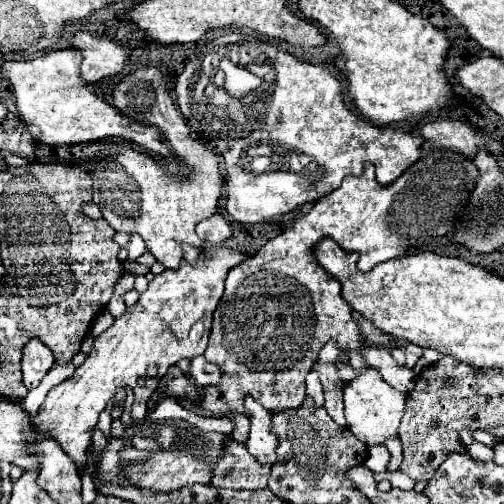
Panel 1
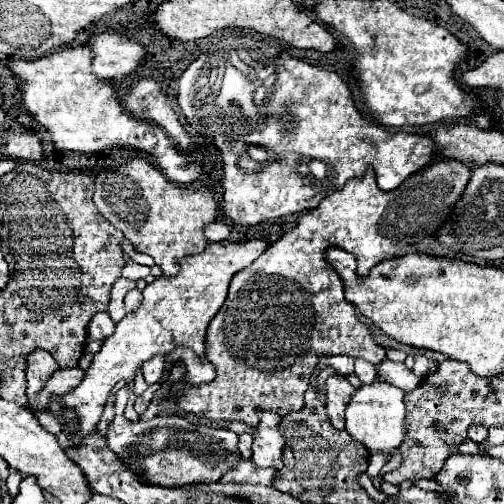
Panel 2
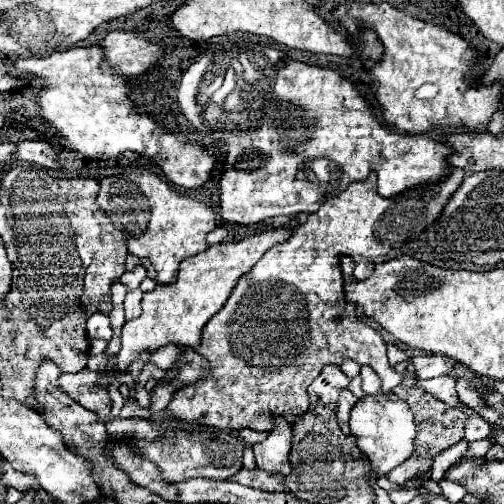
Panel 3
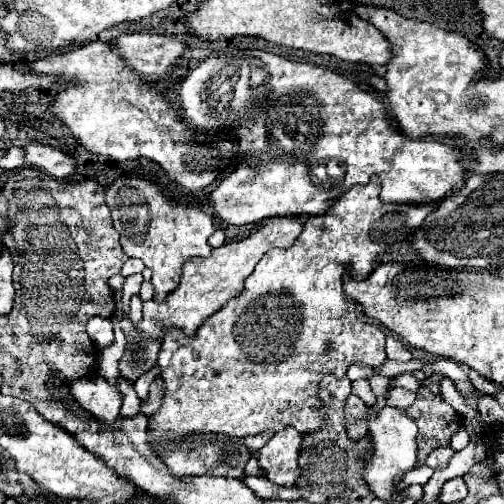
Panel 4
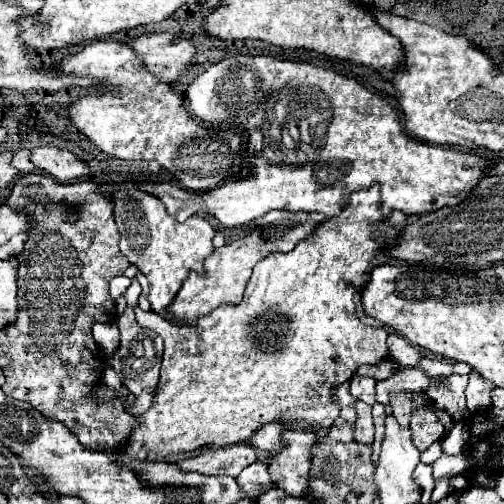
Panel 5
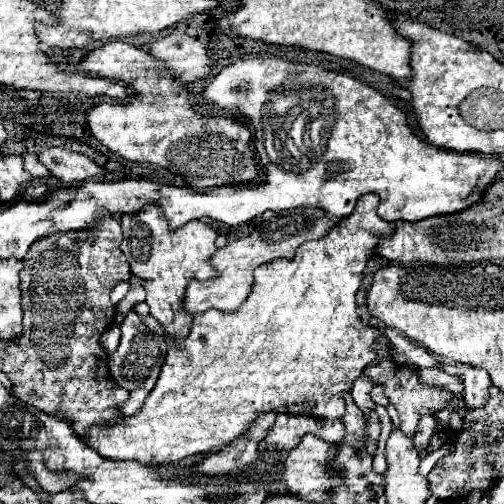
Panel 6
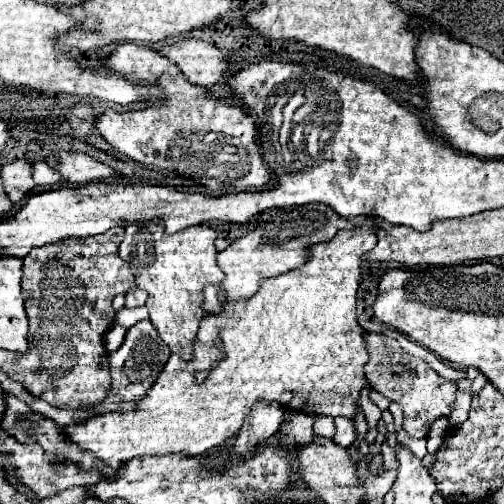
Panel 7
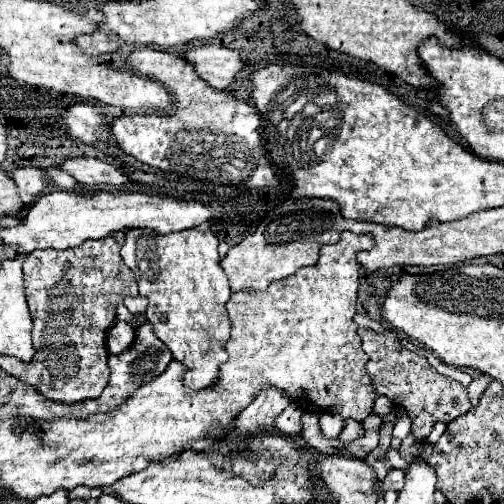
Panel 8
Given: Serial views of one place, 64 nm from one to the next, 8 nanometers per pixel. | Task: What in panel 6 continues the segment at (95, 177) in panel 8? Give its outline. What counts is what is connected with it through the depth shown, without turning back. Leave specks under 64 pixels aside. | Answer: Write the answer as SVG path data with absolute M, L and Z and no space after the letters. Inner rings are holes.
M48 148L38 158L52 172L52 176L64 184L80 184L102 174L102 168L94 160L72 150Z

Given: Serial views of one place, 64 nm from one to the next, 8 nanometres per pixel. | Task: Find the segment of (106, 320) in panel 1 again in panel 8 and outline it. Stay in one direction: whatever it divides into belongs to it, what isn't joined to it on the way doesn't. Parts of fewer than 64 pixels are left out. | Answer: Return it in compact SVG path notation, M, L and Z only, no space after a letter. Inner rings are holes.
M116 320L112 324L112 328L108 330L106 348L108 348L110 354L126 352L134 342L136 342L136 328L126 324L126 322L122 322L122 320Z

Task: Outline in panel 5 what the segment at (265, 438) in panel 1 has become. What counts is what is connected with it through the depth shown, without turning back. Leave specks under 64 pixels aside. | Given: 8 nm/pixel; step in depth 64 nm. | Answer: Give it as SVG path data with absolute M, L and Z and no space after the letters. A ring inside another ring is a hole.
M288 430L284 432L284 438L288 440L288 446L280 454L276 454L268 464L272 482L290 496L308 498L312 494L308 484L312 466L312 446L318 442L318 436L314 432Z

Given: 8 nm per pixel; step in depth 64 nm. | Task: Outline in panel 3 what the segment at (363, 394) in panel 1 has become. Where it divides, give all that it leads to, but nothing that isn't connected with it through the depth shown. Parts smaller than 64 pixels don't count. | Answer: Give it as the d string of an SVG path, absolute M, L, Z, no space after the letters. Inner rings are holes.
M380 392L378 396L362 398L350 412L350 428L352 434L358 438L362 454L370 462L370 472L374 474L374 480L378 480L380 476L388 476L390 470L406 462L414 452L416 438L414 414L408 408L408 404L400 400L394 392Z

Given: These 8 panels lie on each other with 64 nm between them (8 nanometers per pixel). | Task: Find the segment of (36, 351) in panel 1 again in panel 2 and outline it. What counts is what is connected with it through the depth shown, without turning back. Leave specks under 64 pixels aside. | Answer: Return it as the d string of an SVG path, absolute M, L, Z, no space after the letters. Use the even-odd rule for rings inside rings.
M34 352L28 356L28 398L31 408L38 408L38 392L46 386L48 378L58 370L60 366L48 352Z

